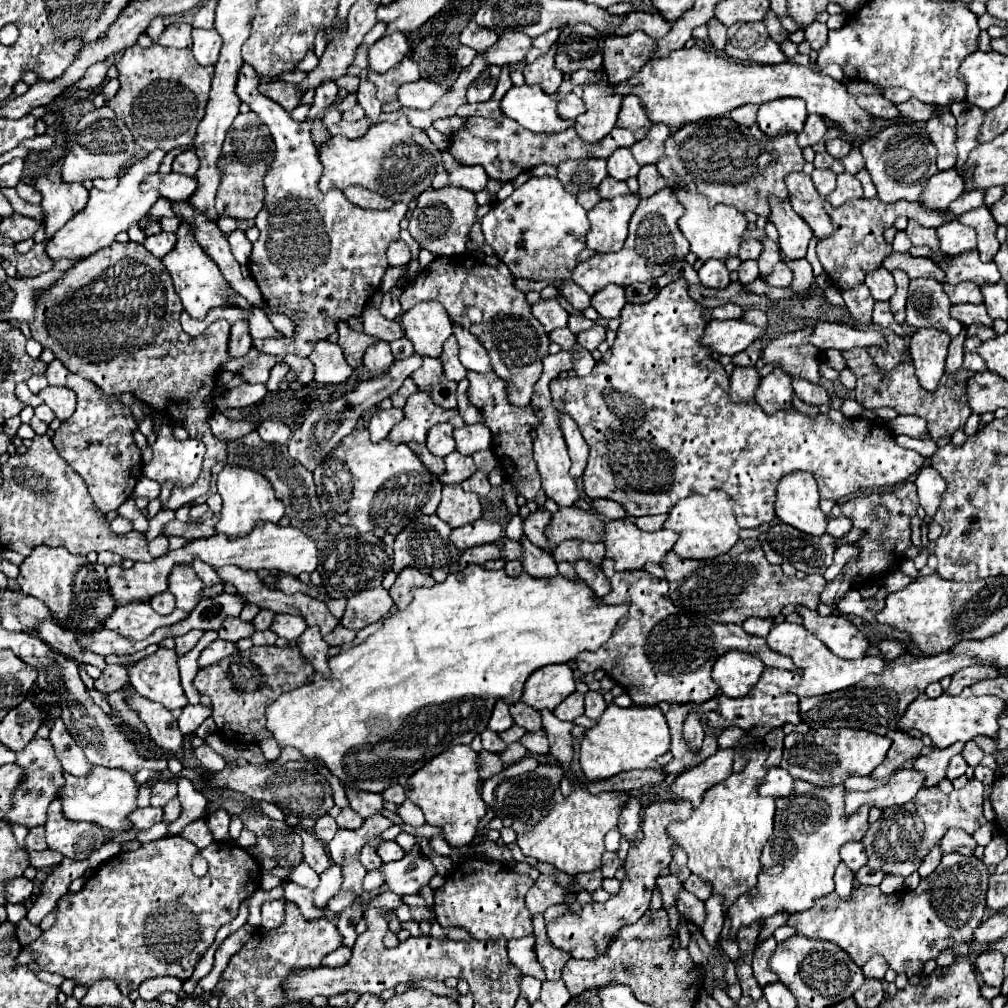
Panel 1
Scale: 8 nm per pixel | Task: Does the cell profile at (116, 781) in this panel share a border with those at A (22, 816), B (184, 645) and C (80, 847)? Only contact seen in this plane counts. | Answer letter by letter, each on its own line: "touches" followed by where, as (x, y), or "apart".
A: touches (63, 785)
B: apart
C: touches (79, 821)

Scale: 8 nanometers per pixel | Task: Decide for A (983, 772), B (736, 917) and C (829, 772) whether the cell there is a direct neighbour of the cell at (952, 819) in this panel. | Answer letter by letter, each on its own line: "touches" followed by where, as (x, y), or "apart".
A: touches (980, 781)
B: touches (866, 832)
C: apart

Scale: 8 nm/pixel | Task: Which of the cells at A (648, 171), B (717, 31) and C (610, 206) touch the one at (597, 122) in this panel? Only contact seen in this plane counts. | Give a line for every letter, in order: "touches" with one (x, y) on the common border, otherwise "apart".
A: apart
B: apart
C: apart

